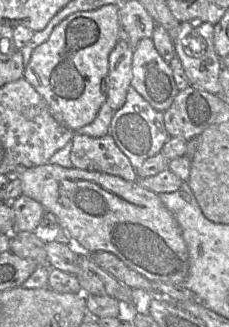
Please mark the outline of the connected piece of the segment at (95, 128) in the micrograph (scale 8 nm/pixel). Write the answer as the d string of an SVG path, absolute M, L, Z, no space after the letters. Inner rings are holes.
M132 86L128 88L126 101L120 109L114 111L107 102L104 102L95 119L77 132L91 137L110 134L136 172L147 158L162 151L170 137L165 127L163 112L154 109Z

